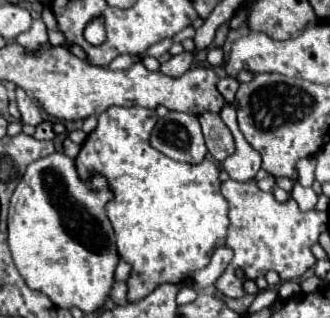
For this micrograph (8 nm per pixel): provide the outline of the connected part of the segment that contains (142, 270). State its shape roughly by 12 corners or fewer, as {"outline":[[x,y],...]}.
{"outline":[[109,108],[75,158],[115,192],[129,302],[207,266],[229,226],[217,164],[151,148]]}

